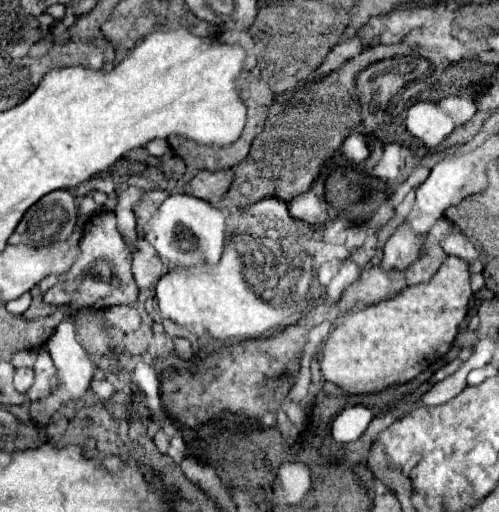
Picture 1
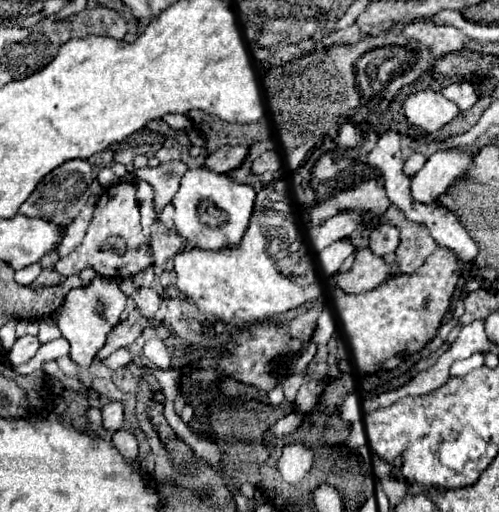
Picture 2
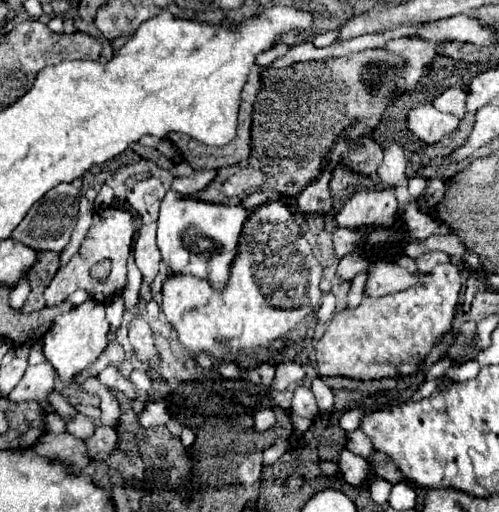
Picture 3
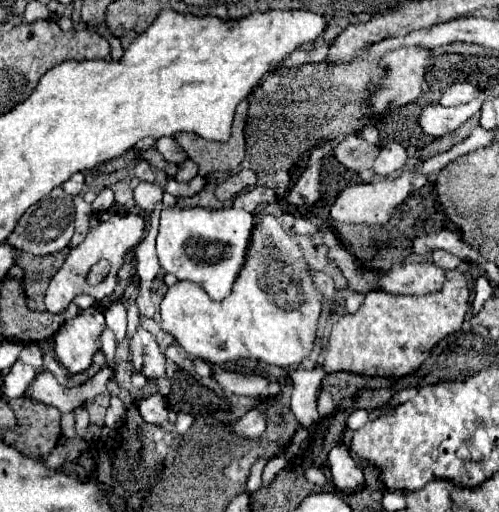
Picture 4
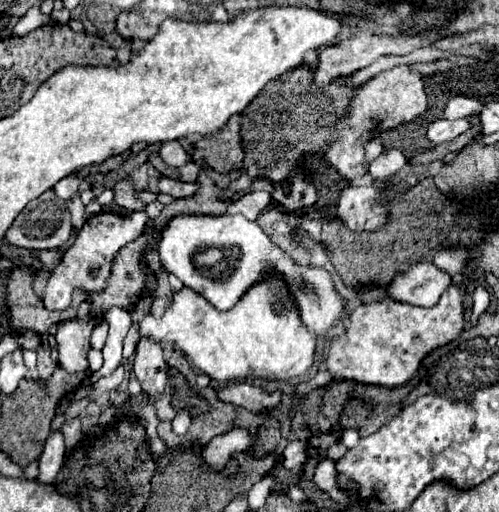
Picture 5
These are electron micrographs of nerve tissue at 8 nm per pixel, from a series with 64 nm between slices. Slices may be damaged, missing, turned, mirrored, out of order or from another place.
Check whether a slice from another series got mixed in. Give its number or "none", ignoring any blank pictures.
none

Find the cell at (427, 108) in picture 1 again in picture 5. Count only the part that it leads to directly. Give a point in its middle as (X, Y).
(444, 130)

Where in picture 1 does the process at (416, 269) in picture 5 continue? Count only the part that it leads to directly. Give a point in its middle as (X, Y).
(250, 378)

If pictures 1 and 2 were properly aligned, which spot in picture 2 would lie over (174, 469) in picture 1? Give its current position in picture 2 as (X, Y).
(183, 443)

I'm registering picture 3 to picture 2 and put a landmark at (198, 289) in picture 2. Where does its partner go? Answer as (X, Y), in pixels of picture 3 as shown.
(183, 312)

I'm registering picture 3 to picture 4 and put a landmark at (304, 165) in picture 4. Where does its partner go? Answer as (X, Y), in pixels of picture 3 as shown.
(312, 164)

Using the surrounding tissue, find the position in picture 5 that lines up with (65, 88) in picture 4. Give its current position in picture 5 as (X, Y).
(68, 91)

